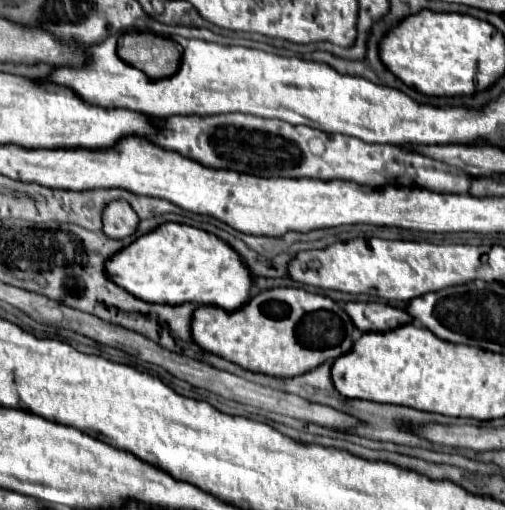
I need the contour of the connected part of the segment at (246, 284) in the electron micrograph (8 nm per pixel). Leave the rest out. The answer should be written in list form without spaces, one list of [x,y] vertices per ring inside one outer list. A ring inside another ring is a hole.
[[[174,222],[158,226],[114,254],[106,262],[106,272],[118,286],[146,302],[166,304],[168,298],[174,298],[174,304],[212,304],[224,310],[244,306],[250,300],[254,280],[244,258],[240,258],[228,242],[212,232]]]

